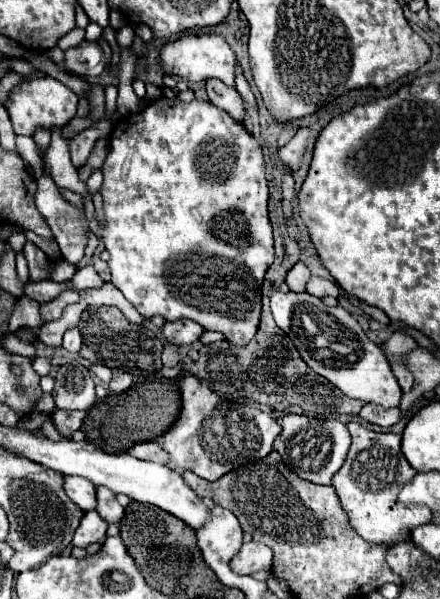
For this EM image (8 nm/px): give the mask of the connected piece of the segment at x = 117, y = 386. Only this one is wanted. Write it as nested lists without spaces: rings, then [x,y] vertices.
[[[114,370],[112,374],[112,380],[110,380],[110,390],[112,392],[124,392],[126,388],[132,386],[132,376],[128,372],[120,372],[120,370]]]

